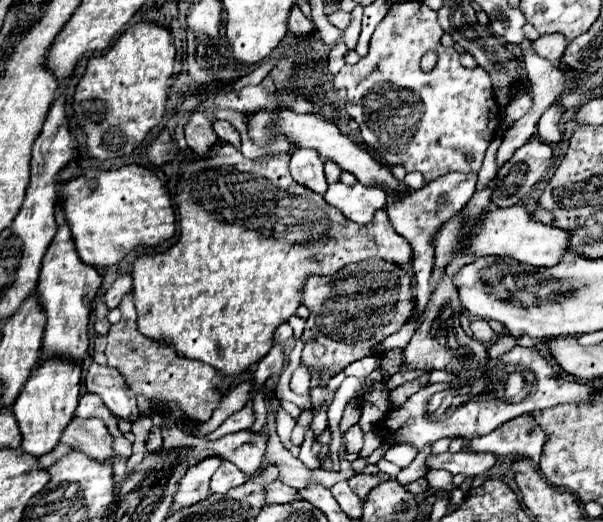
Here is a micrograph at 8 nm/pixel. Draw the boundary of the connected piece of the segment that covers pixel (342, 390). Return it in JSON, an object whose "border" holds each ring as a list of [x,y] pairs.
{"border":[[[347,376],[347,380],[343,380],[343,384],[339,386],[329,410],[327,410],[327,416],[329,416],[329,430],[333,432],[333,444],[331,444],[331,456],[333,456],[333,464],[337,464],[339,468],[339,458],[337,458],[337,452],[339,452],[339,446],[341,446],[341,436],[339,436],[339,420],[343,416],[343,410],[345,406],[357,398],[363,390],[363,382],[359,378],[353,378],[353,376]]]}

